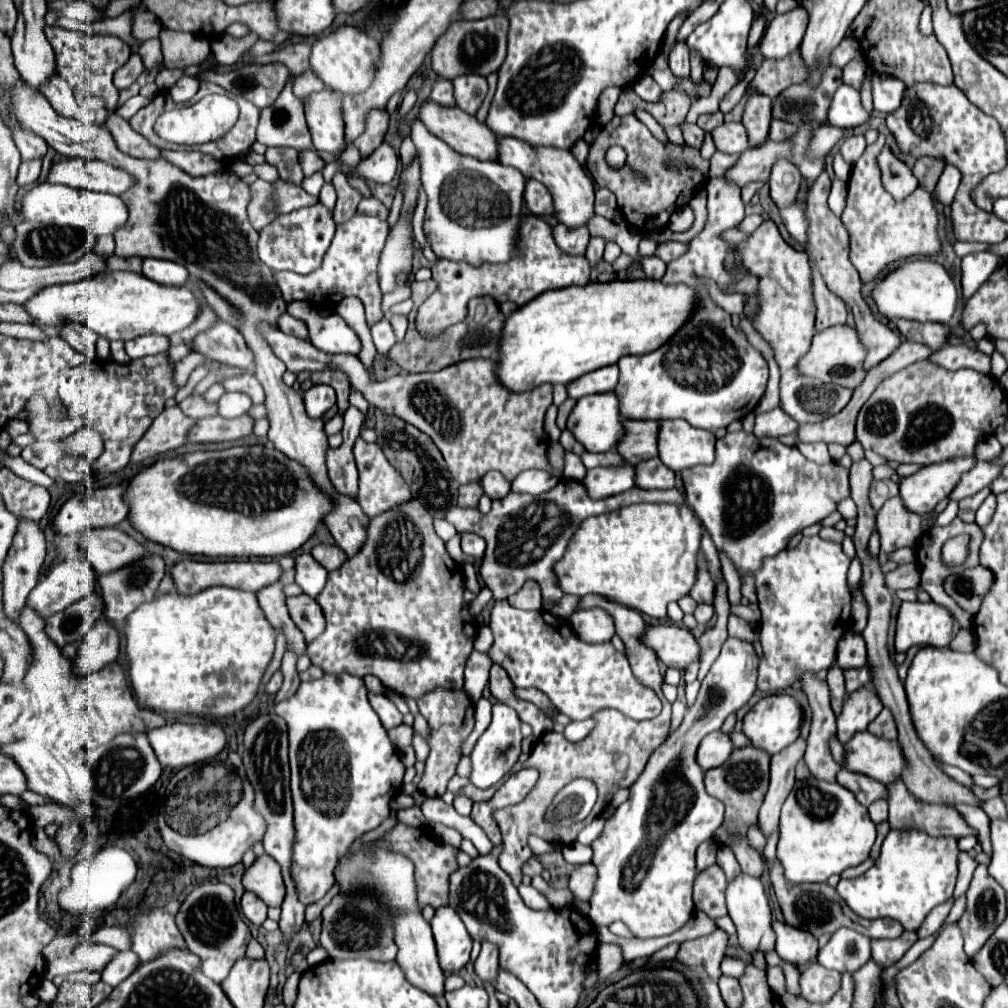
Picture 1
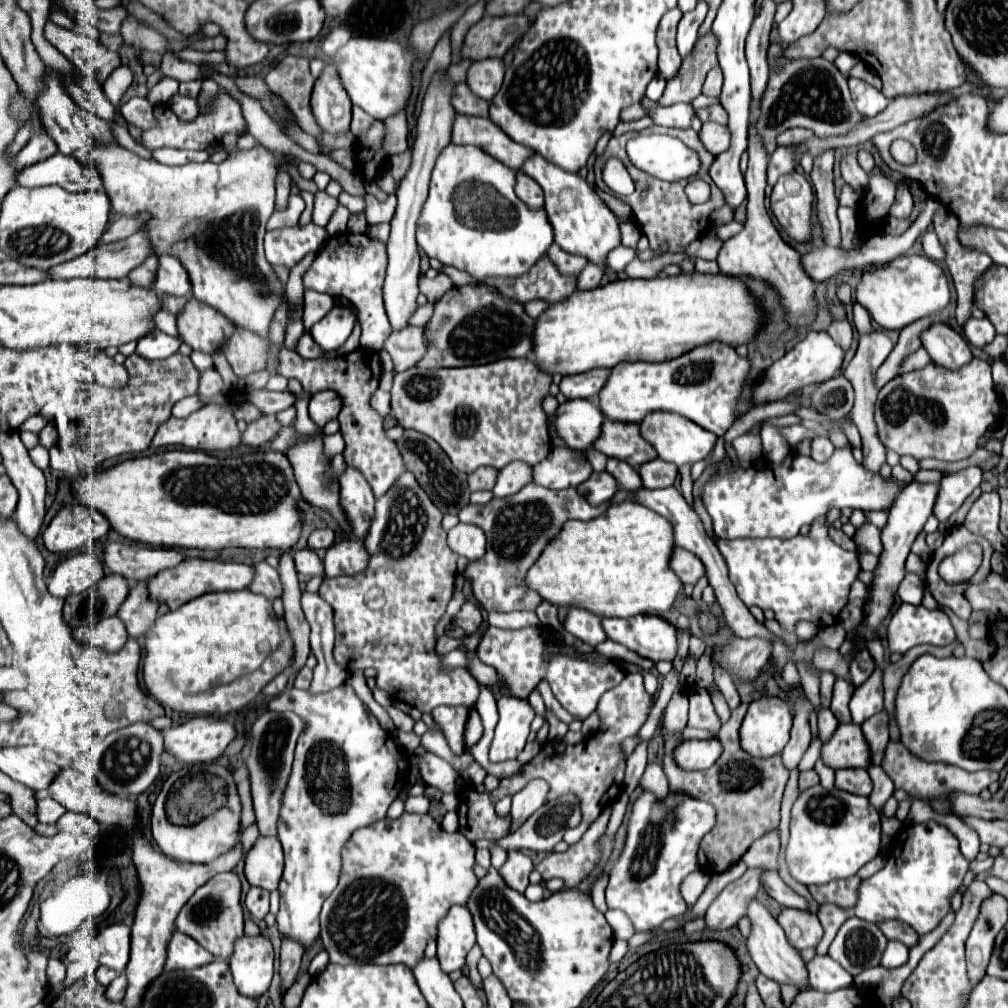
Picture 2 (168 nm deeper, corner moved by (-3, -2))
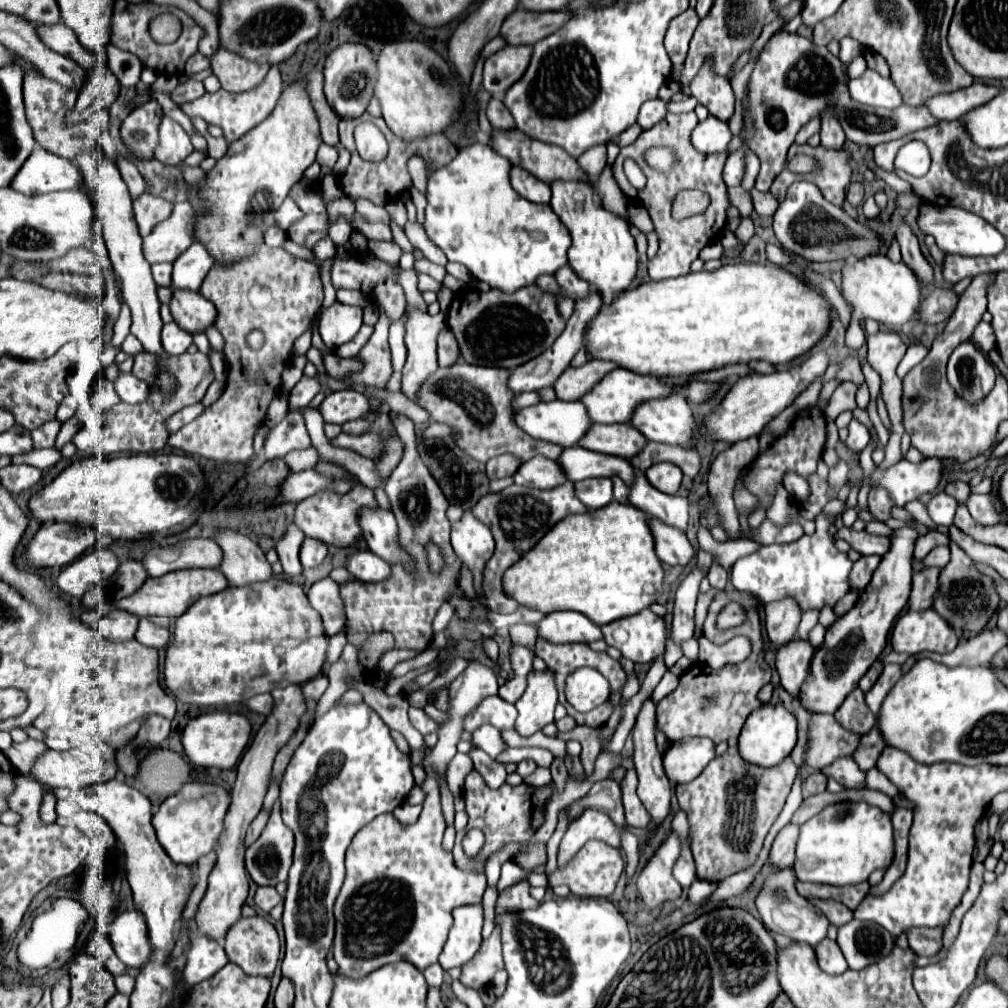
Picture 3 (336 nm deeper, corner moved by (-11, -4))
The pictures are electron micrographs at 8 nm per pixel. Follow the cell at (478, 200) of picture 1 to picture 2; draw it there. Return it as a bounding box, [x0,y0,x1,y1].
[416,143,554,279]

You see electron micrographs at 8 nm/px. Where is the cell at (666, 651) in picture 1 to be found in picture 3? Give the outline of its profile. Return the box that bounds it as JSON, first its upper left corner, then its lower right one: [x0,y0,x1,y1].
[602,609,666,663]

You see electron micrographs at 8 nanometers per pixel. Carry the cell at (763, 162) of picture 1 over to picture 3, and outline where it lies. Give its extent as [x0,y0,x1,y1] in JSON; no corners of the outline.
[926,83,1002,121]

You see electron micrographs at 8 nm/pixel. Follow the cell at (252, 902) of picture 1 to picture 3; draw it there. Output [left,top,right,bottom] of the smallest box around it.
[254,887,282,913]

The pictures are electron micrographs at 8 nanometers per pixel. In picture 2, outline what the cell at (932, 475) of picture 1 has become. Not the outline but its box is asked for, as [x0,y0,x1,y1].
[858,481,940,645]

